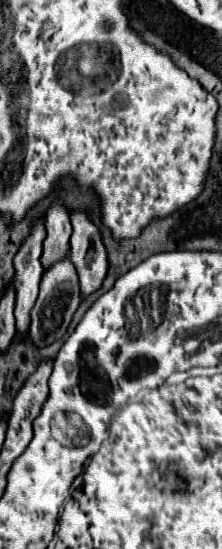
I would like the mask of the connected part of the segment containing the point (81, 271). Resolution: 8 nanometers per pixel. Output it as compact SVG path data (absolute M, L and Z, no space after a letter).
M73 213L71 223L73 223L73 235L71 235L69 259L79 275L81 299L85 299L93 291L97 291L105 279L107 253L99 229L87 219L87 215Z

